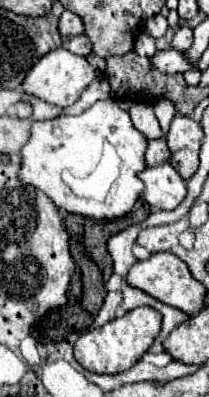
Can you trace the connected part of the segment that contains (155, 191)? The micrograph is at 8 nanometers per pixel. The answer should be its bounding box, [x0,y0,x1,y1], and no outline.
[139,164,187,210]

